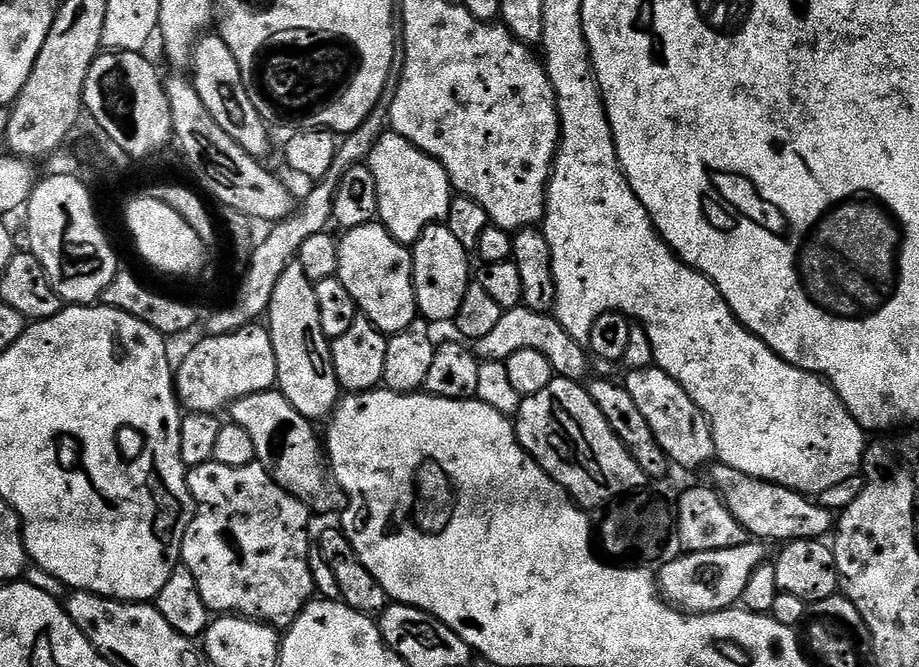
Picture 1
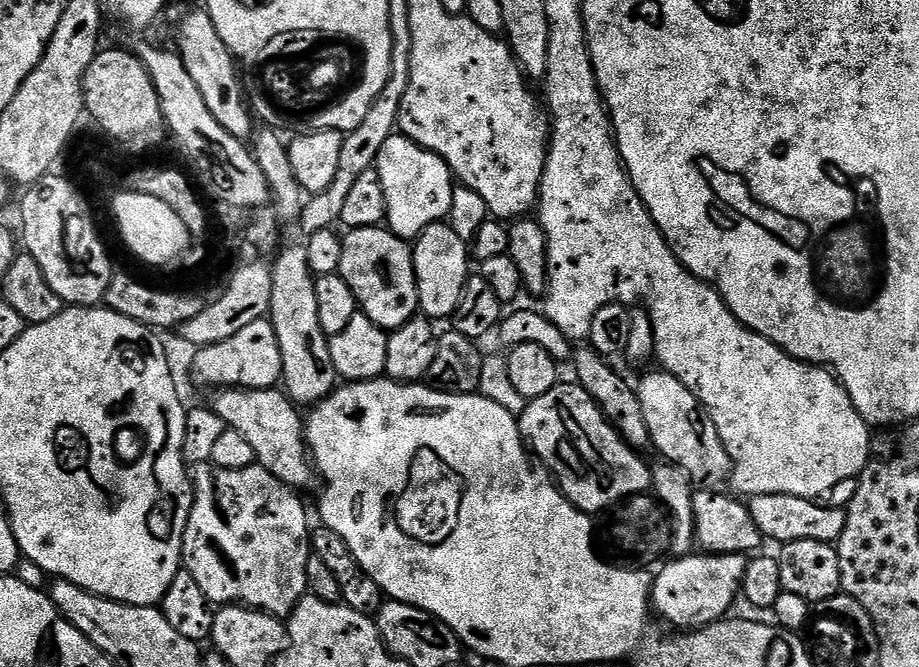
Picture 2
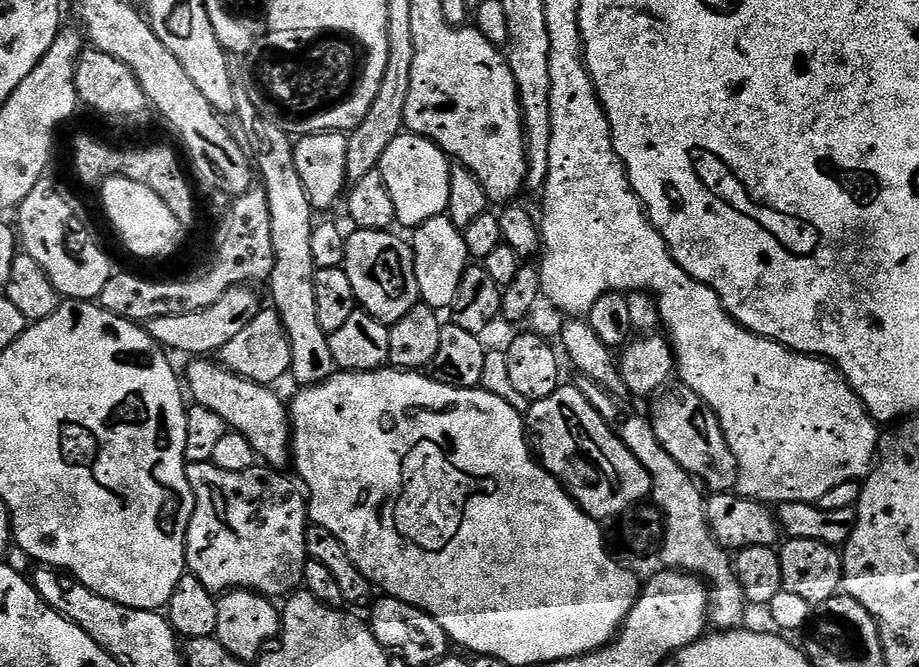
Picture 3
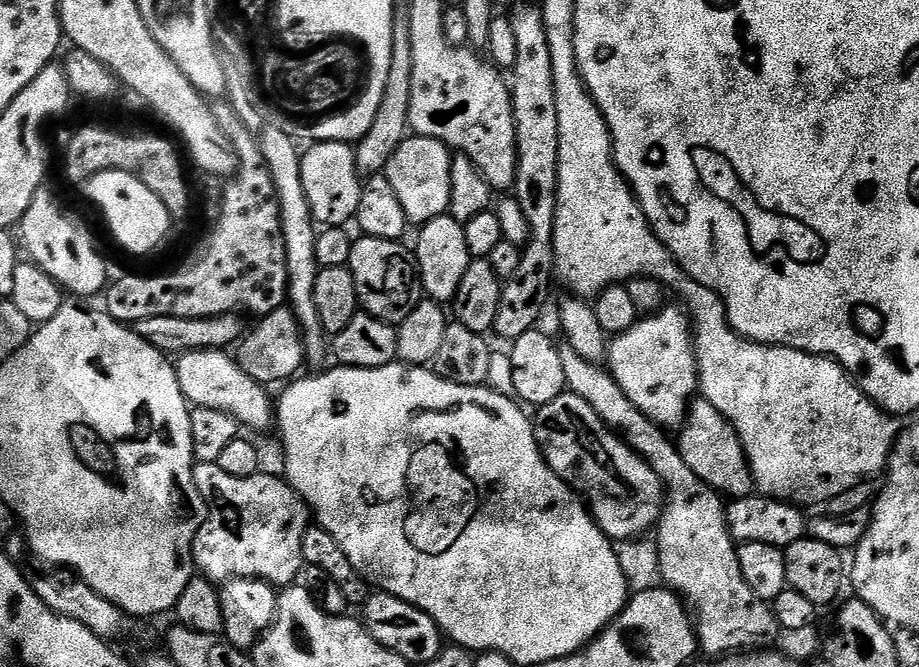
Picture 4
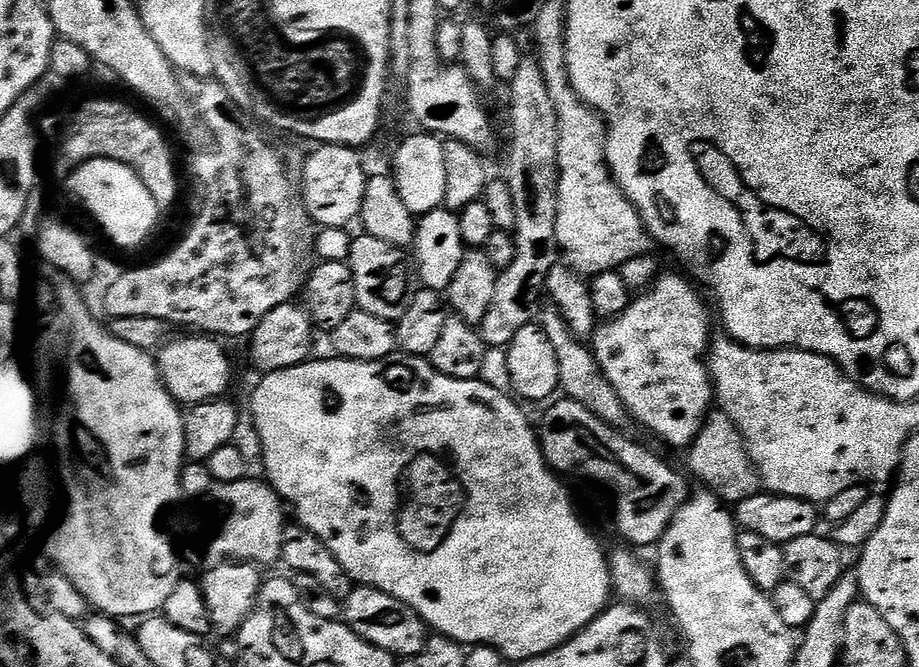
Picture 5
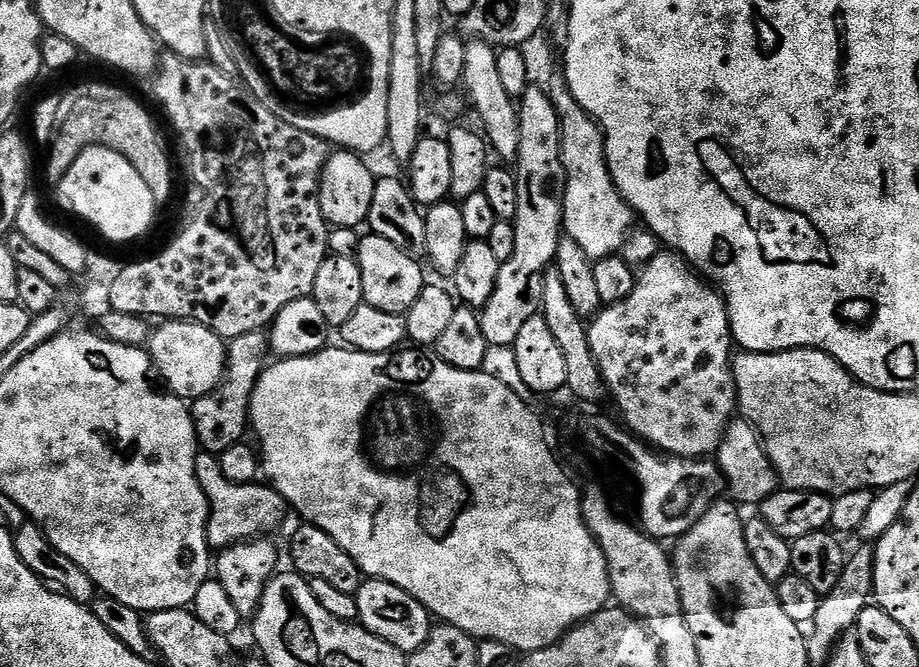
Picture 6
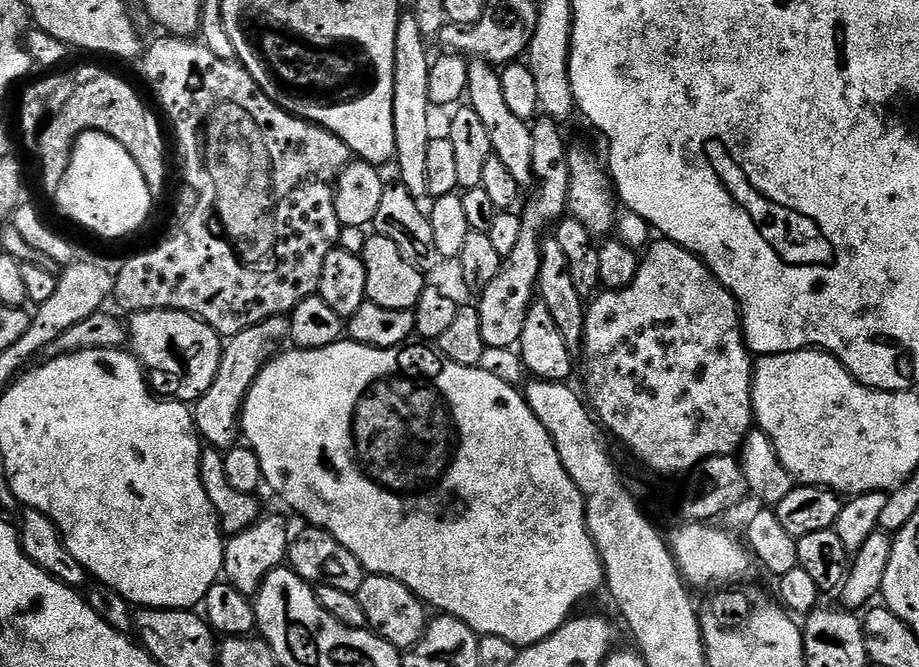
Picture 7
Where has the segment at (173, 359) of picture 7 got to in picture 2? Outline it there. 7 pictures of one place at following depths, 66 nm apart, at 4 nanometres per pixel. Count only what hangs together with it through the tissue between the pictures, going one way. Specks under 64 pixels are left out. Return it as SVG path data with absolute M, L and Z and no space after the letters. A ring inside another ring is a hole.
M279 387L225 388L213 396L216 397L210 401L212 411L222 417L231 431L250 442L260 467L270 470L274 478L293 490L301 490L311 482L314 465L306 447L305 421L296 413L297 405Z

